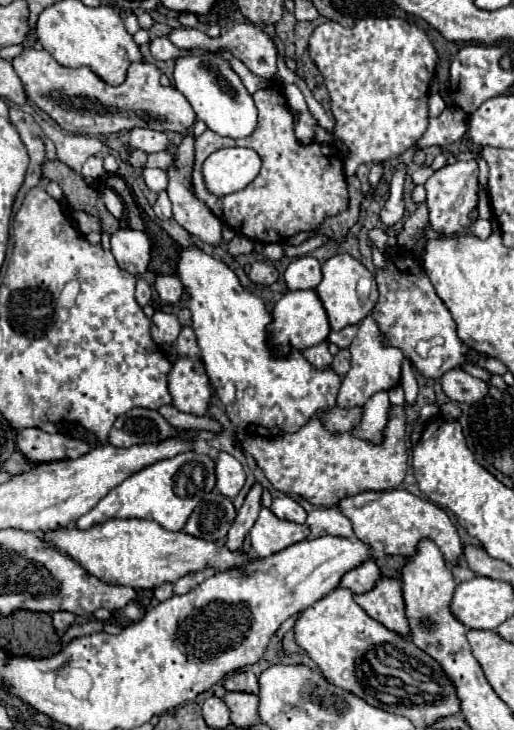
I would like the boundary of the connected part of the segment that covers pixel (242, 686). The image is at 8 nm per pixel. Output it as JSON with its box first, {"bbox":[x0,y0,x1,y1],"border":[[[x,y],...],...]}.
{"bbox":[224,670,258,694],"border":[[[238,670],[226,678],[224,688],[228,692],[252,692],[258,694],[258,678],[248,670]]]}

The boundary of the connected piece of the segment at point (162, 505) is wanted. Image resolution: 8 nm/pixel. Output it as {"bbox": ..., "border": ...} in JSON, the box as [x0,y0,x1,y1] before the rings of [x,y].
{"bbox":[76,452,216,532],"border":[[[184,452],[174,458],[160,460],[126,478],[120,486],[110,490],[88,514],[80,516],[76,520],[76,528],[88,530],[112,518],[146,518],[146,520],[156,520],[166,530],[178,532],[184,528],[188,516],[202,500],[202,496],[214,488],[214,484],[216,484],[214,460],[204,454]]]}

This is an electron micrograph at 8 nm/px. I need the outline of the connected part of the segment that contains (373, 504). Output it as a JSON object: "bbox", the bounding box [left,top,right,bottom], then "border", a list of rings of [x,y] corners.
{"bbox":[338,490,462,564],"border":[[[388,490],[388,492],[362,492],[358,500],[366,500],[356,508],[356,494],[346,496],[338,502],[338,510],[350,518],[352,528],[356,528],[356,538],[360,538],[364,544],[368,544],[374,552],[384,554],[402,554],[412,556],[416,552],[416,544],[422,538],[430,538],[438,544],[442,550],[446,562],[454,564],[458,558],[462,558],[462,540],[450,522],[448,514],[432,504],[430,500],[422,500],[406,490]]]}

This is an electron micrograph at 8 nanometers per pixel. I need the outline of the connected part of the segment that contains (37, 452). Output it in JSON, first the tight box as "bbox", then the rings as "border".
{"bbox":[16,428,92,464],"border":[[[40,428],[20,430],[16,434],[16,446],[20,446],[20,452],[30,462],[38,462],[38,464],[66,460],[66,458],[80,458],[88,450],[92,450],[92,446],[82,440],[74,440],[64,434],[48,434]]]}

